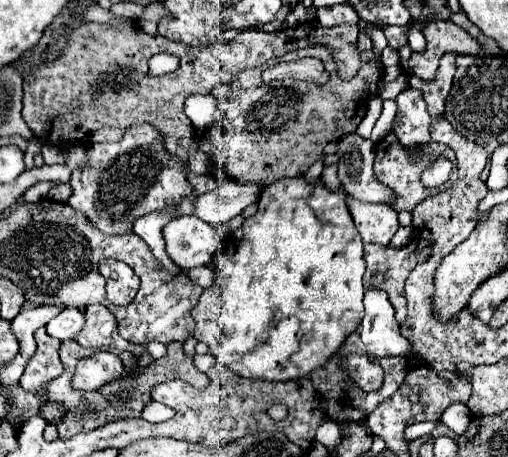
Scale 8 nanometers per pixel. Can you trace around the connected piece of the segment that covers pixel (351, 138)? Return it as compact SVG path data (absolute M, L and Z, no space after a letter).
M352 133L346 135L340 143L340 161L338 161L338 179L342 189L360 201L366 203L384 203L392 205L394 191L380 185L374 177L372 161L374 161L374 143L370 139L362 139Z

